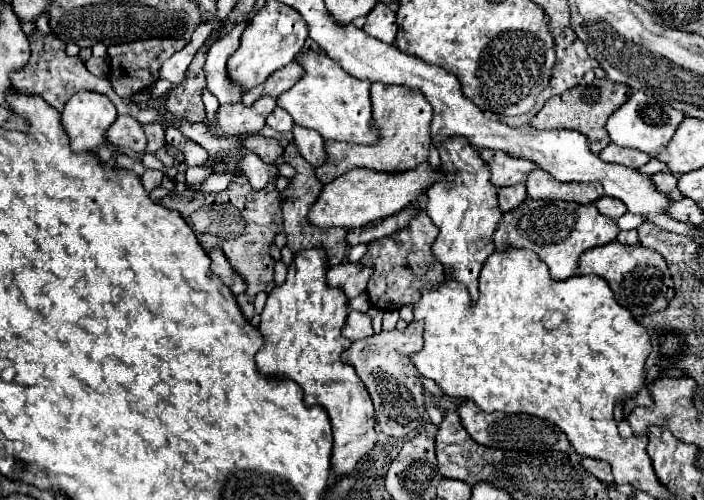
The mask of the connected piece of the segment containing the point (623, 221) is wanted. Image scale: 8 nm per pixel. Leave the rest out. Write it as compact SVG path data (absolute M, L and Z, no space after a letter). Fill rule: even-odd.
M631 212L623 214L623 216L617 220L617 224L619 224L621 230L633 230L633 228L639 228L643 222L647 222L647 220L645 220L641 214L631 214Z

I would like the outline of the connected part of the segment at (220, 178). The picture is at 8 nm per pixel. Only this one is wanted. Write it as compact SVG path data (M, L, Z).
M213 174L205 182L201 182L201 186L193 186L193 190L195 192L219 192L229 186L231 178L233 178L233 174Z

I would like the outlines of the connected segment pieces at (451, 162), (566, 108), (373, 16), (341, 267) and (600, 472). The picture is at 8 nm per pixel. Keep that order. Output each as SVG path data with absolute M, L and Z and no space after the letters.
M447 138L445 142L437 144L441 156L441 172L443 178L435 182L427 190L427 206L425 212L431 222L439 228L439 236L433 244L435 256L441 260L445 270L461 284L465 284L471 292L471 300L475 302L477 292L477 278L483 268L483 262L489 254L495 252L493 232L497 222L501 220L501 210L497 204L497 188L489 182L487 164L481 160L479 152L467 144L465 138Z
M597 78L593 84L579 84L571 90L567 90L563 96L553 96L539 112L537 116L529 122L531 128L537 130L551 130L551 128L567 128L567 130L577 130L589 140L589 148L593 154L599 154L611 140L605 130L605 122L615 112L623 102L627 102L627 96L631 96L631 88L627 84L617 84L607 78Z
M379 2L367 16L367 22L363 30L385 42L385 44L395 44L395 32L397 32L397 22L395 22L395 12L391 12L383 2Z
M343 262L327 272L327 286L343 290L347 298L355 298L365 292L369 278L371 278L371 268L363 268L359 262L357 264Z
M583 458L581 464L583 464L583 468L585 468L589 474L593 474L595 478L599 478L599 480L603 480L603 482L609 482L609 484L615 482L615 480L613 480L613 474L611 474L611 466L609 466L607 462L595 460L595 458Z

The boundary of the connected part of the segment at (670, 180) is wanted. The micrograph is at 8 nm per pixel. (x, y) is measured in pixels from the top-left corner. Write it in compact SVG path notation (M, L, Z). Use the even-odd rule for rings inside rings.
M657 172L653 176L653 182L655 182L655 188L665 194L667 198L671 200L681 200L683 194L677 190L677 176L673 176L671 172Z

